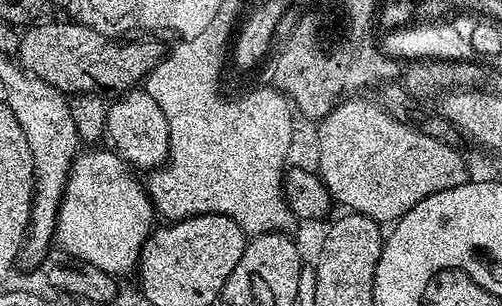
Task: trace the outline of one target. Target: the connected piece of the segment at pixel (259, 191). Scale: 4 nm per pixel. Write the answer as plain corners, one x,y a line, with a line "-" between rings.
208,30
208,33
194,34
178,42
181,43
162,57
143,83
143,89
163,108
169,129
169,160
148,175
149,182
147,178
149,201
154,211
169,222
182,222
197,214
227,216
249,236
288,231
291,215
281,183
287,169
285,157
293,146
294,105
282,101
269,88
253,90
242,98
221,95
217,81
221,78
221,69
227,65
227,58
221,54
221,42
231,42
225,34

